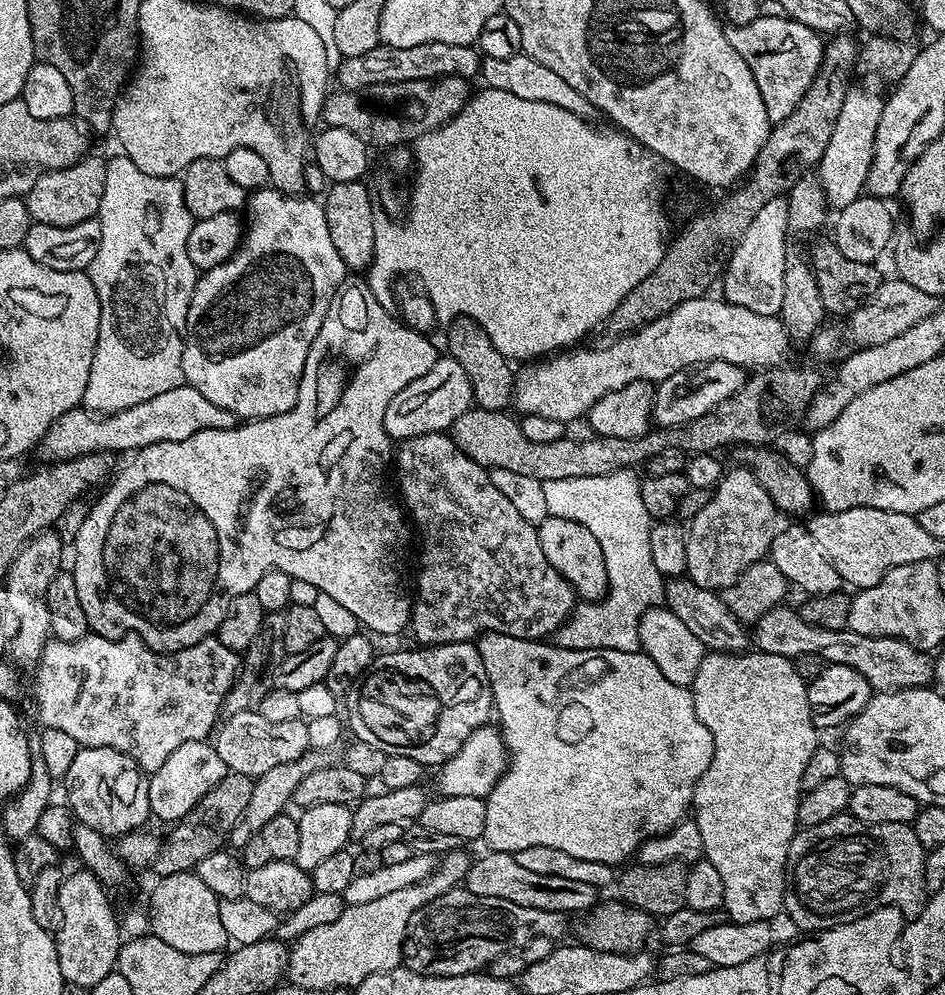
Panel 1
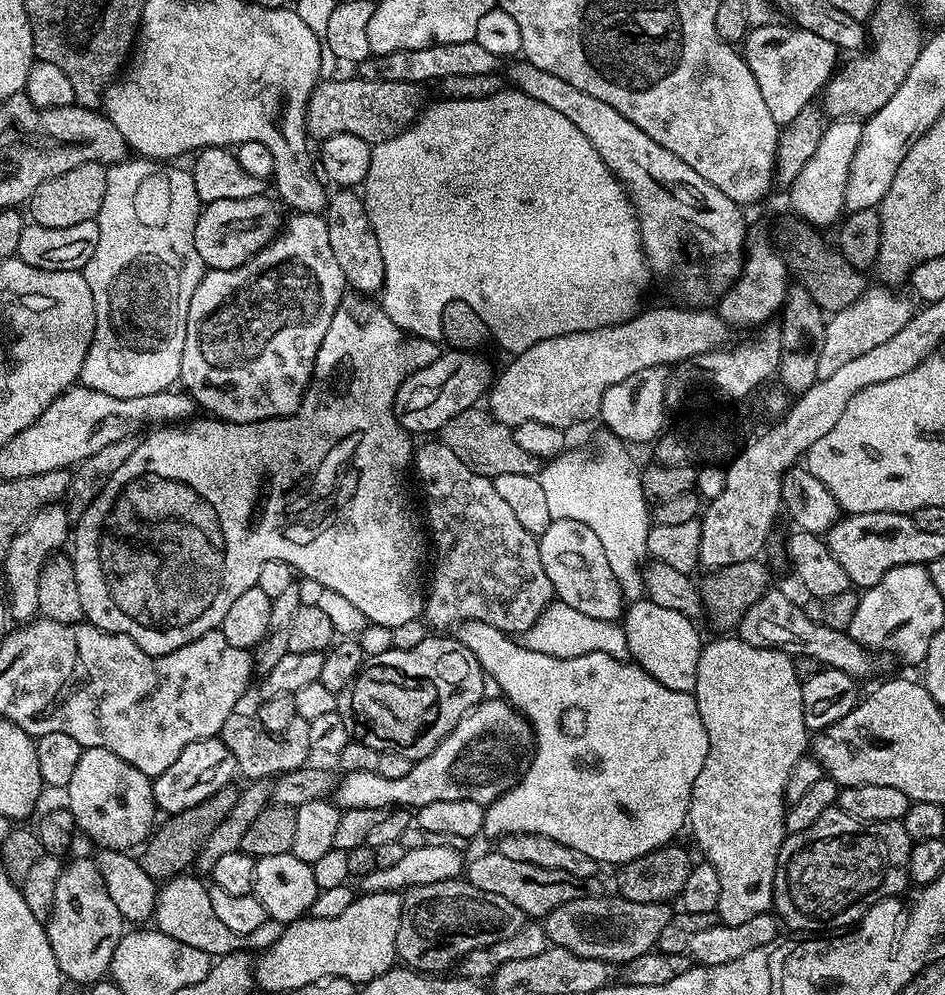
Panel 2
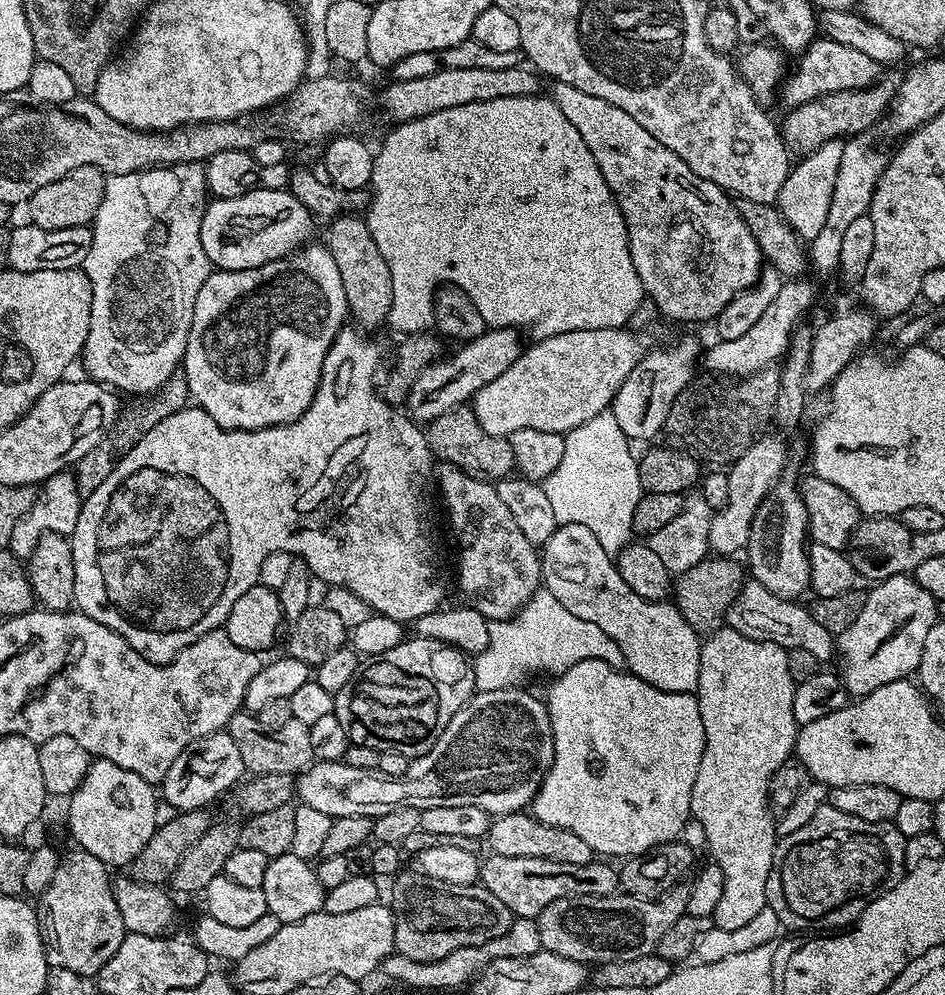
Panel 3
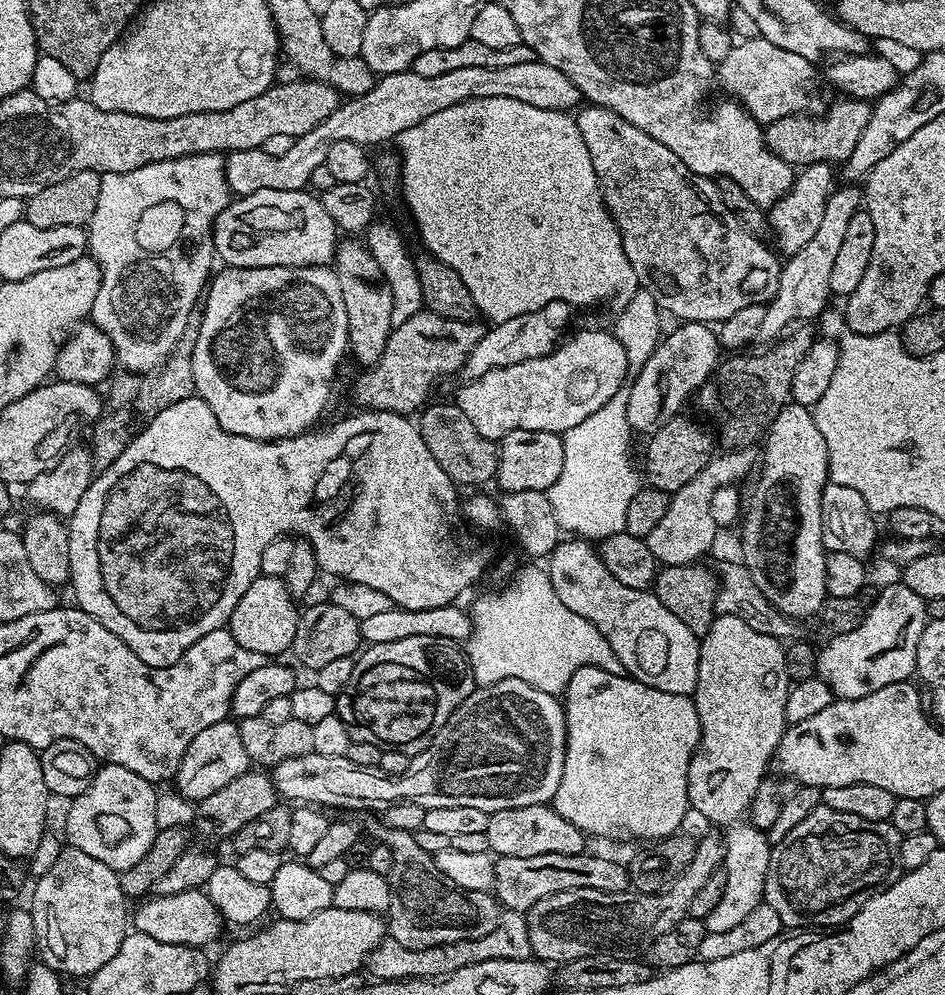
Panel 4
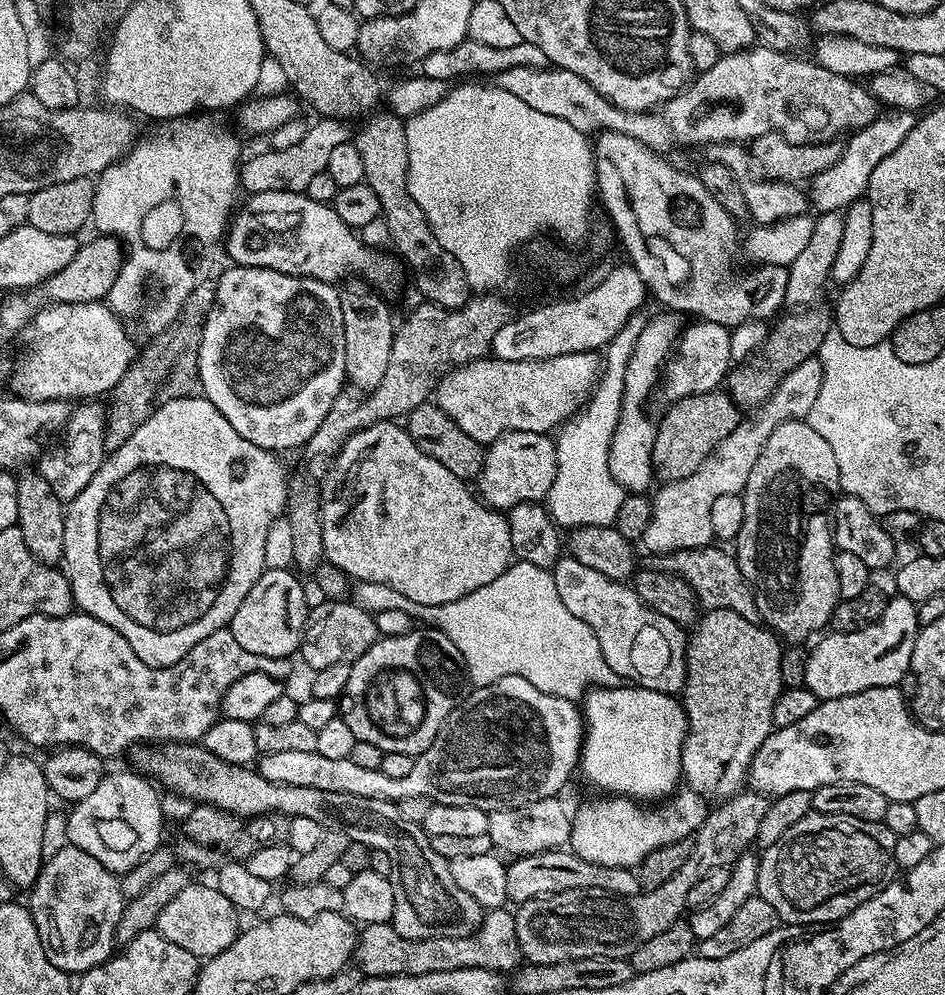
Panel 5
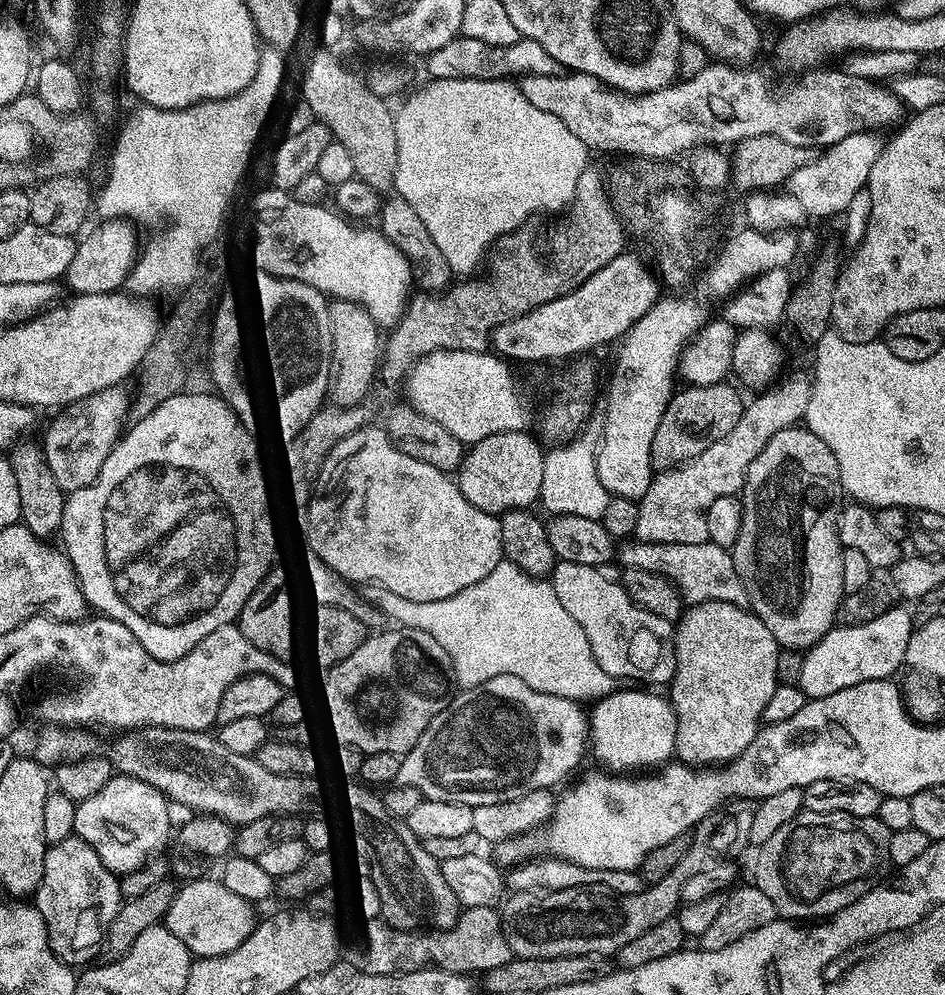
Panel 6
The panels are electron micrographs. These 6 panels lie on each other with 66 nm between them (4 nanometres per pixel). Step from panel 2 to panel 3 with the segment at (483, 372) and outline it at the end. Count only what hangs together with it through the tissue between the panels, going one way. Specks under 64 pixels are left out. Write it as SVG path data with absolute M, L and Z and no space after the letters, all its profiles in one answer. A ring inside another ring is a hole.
M488 328L478 338L461 343L453 356L445 355L435 364L429 364L422 374L416 376L408 391L407 415L417 422L430 422L450 410L467 405L476 392L482 390L482 386L494 382L506 366L520 357L520 336L521 333L515 328Z

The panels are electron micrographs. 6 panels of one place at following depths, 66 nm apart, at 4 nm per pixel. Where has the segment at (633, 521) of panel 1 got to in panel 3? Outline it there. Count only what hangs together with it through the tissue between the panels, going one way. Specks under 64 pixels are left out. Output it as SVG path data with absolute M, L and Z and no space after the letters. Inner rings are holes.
M611 409L600 412L582 426L565 433L563 456L553 474L543 481L546 498L553 507L557 525L585 525L610 554L620 552L633 539L633 518L636 506L643 496L640 466L636 454L632 454L631 441L620 428ZM532 596L515 615L507 620L498 620L488 624L488 647L475 657L472 664L472 673L476 679L475 691L498 690L511 685L515 681L512 679L515 676L522 675L523 672L559 674L565 672L567 668L574 666L580 660L606 662L606 666L611 668L623 669L625 667L622 650L618 650L614 638L602 634L602 630L598 630L598 626L594 626L594 622L586 622L582 618L570 614L570 610L566 610L566 606L562 608L540 608L540 604L536 604L536 600Z

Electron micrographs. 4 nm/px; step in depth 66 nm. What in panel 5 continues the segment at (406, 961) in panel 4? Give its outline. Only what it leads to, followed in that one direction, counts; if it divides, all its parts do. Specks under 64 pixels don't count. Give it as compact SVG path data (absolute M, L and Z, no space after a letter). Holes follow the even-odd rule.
M507 907L493 908L480 924L480 932L473 936L449 934L431 936L425 940L402 938L391 923L371 923L367 925L368 937L363 937L358 948L358 967L365 977L369 976L409 976L410 974L430 974L442 970L462 970L463 968L491 968L512 970L521 963L520 947L516 941L516 917Z

